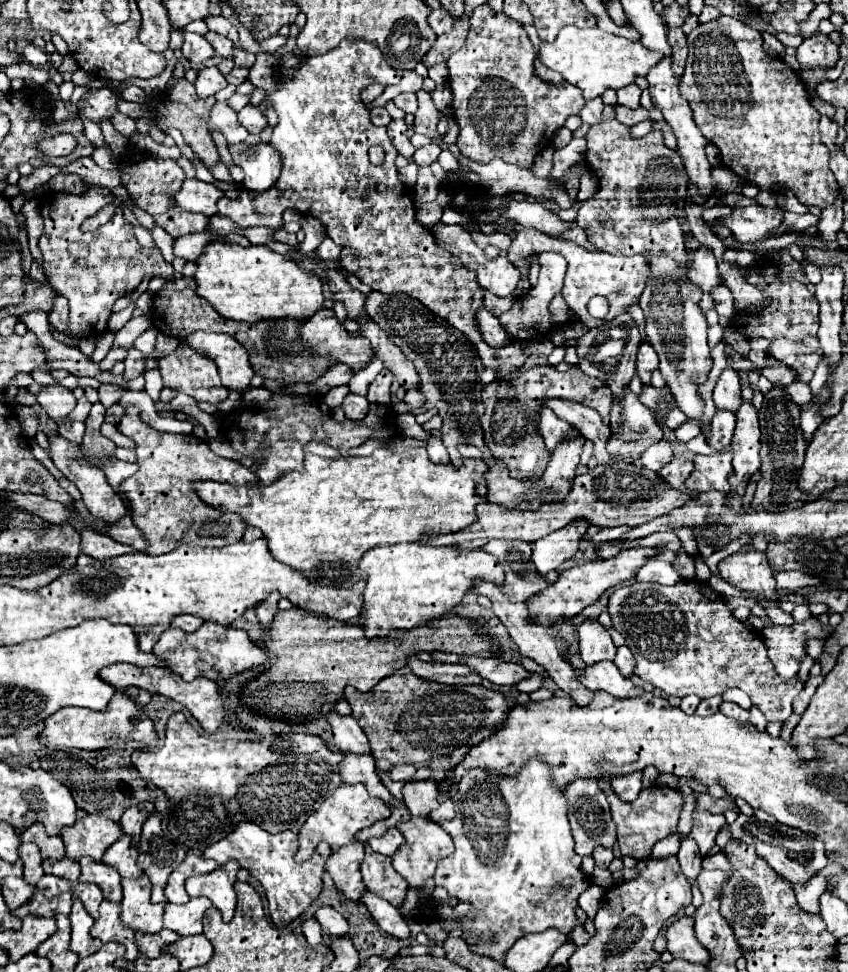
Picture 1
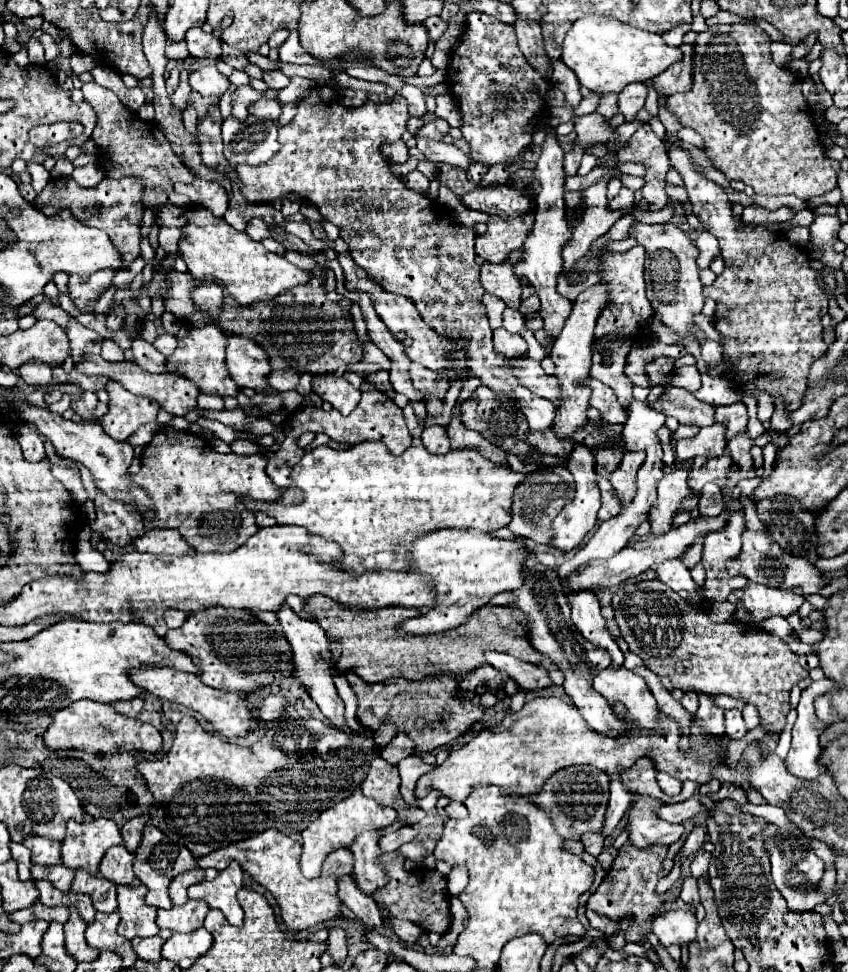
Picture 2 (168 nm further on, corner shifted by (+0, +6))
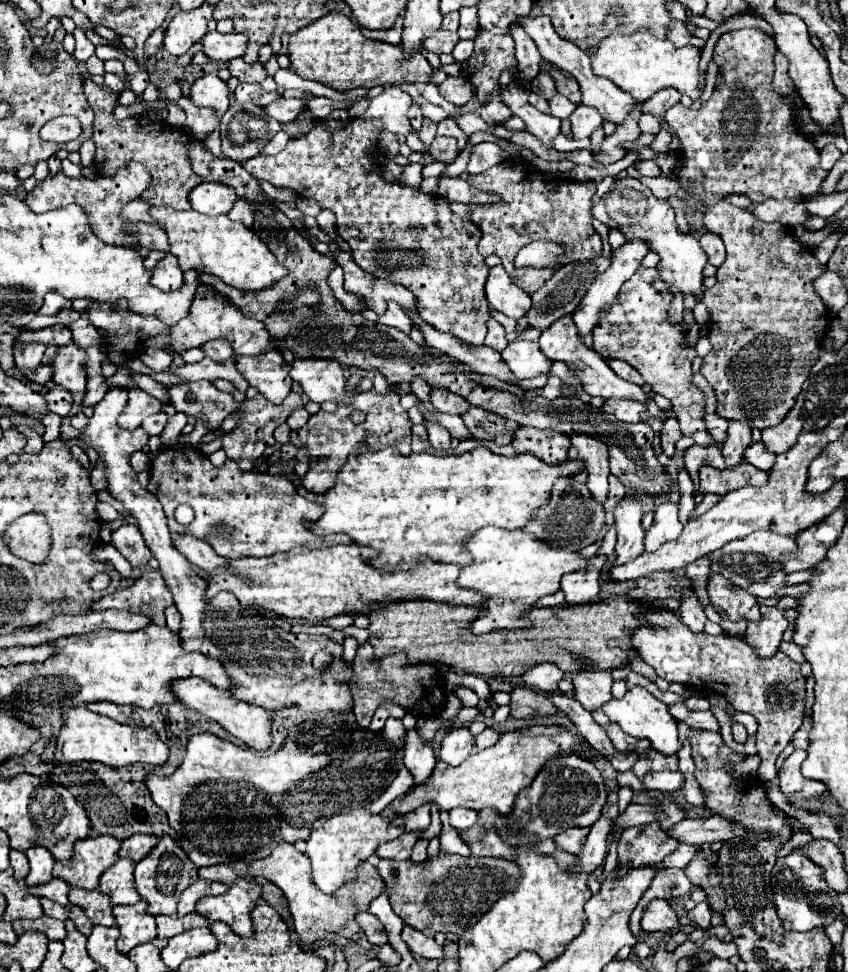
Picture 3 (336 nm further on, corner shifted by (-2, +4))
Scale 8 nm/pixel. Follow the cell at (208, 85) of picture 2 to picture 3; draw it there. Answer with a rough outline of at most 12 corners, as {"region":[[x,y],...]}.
{"region":[[218,76],[192,84],[194,106],[212,108],[222,118],[228,110],[228,86]]}

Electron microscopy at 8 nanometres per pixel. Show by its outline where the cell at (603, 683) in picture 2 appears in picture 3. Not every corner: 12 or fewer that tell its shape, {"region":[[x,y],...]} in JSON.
{"region":[[634,686],[604,706],[608,718],[652,748],[682,748],[668,706]]}

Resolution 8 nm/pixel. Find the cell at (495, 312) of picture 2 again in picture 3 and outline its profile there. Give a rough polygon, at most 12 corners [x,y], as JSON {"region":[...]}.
{"region":[[494,318],[488,322],[484,344],[496,352],[508,346],[504,328]]}

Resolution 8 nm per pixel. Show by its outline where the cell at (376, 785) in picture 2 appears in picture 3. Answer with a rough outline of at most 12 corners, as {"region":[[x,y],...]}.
{"region":[[430,806],[402,816],[408,832],[424,832],[430,826]]}

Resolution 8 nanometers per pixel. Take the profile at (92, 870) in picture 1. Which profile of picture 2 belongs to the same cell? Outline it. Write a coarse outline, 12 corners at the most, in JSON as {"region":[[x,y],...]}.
{"region":[[78,868],[72,892],[92,896],[98,912],[116,910],[116,884]]}

